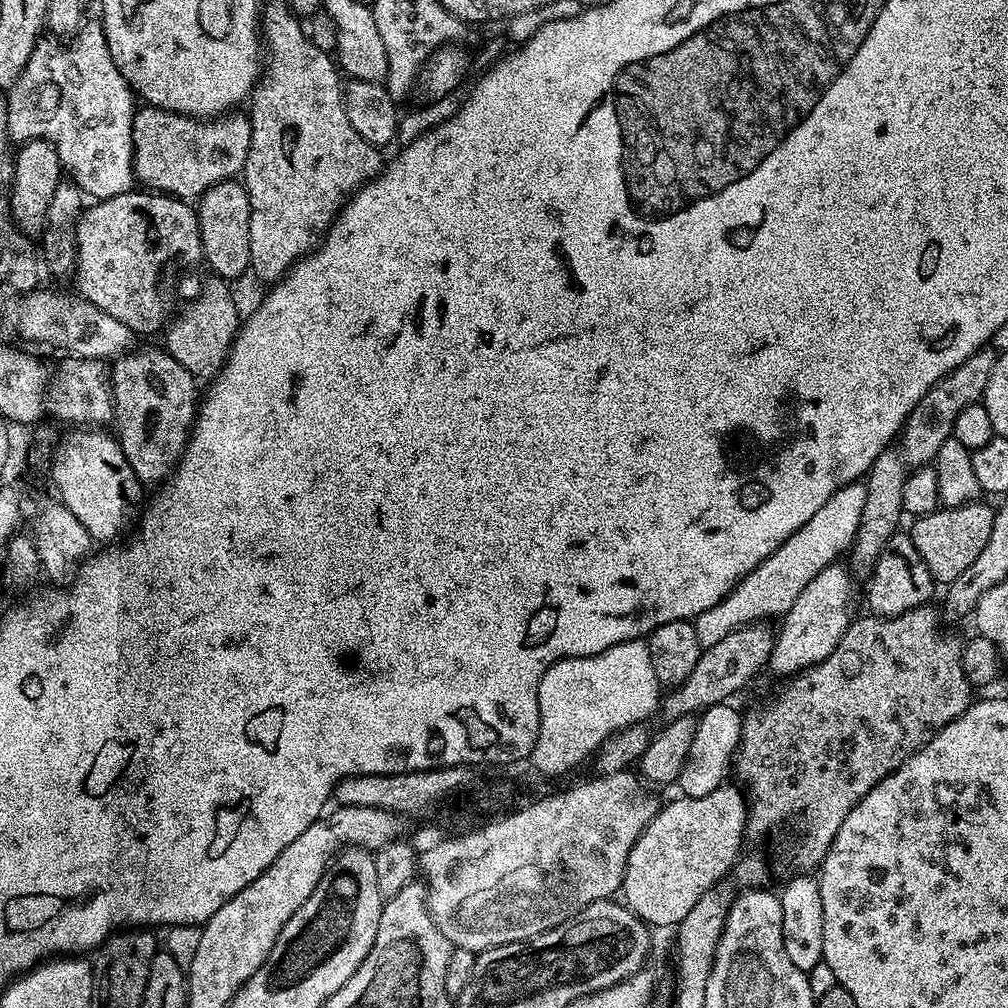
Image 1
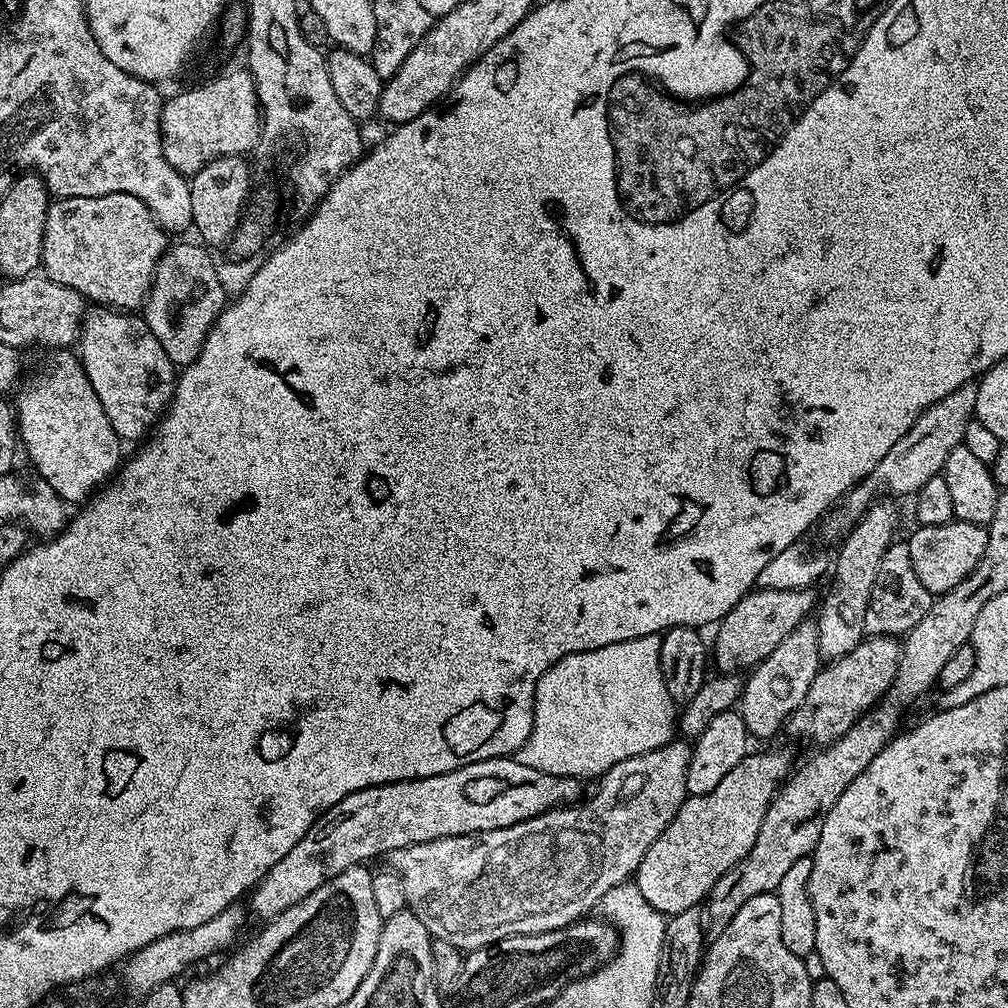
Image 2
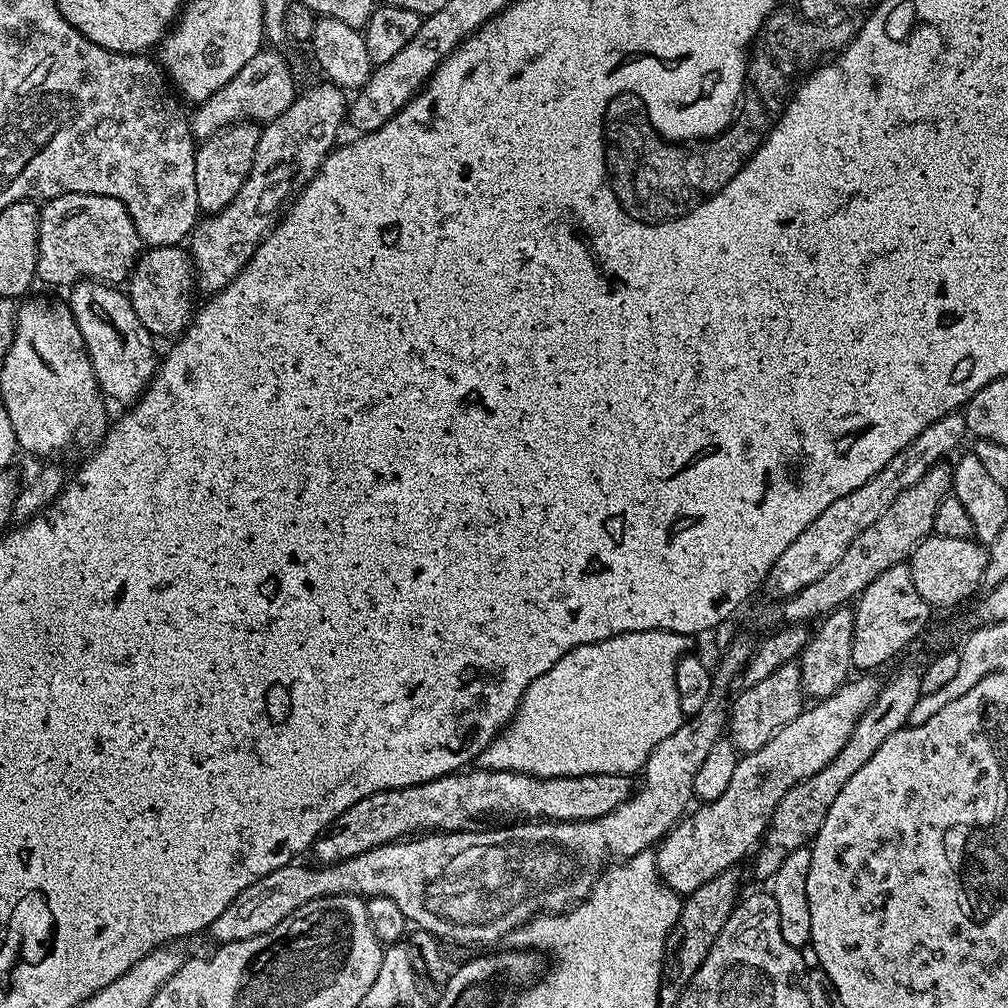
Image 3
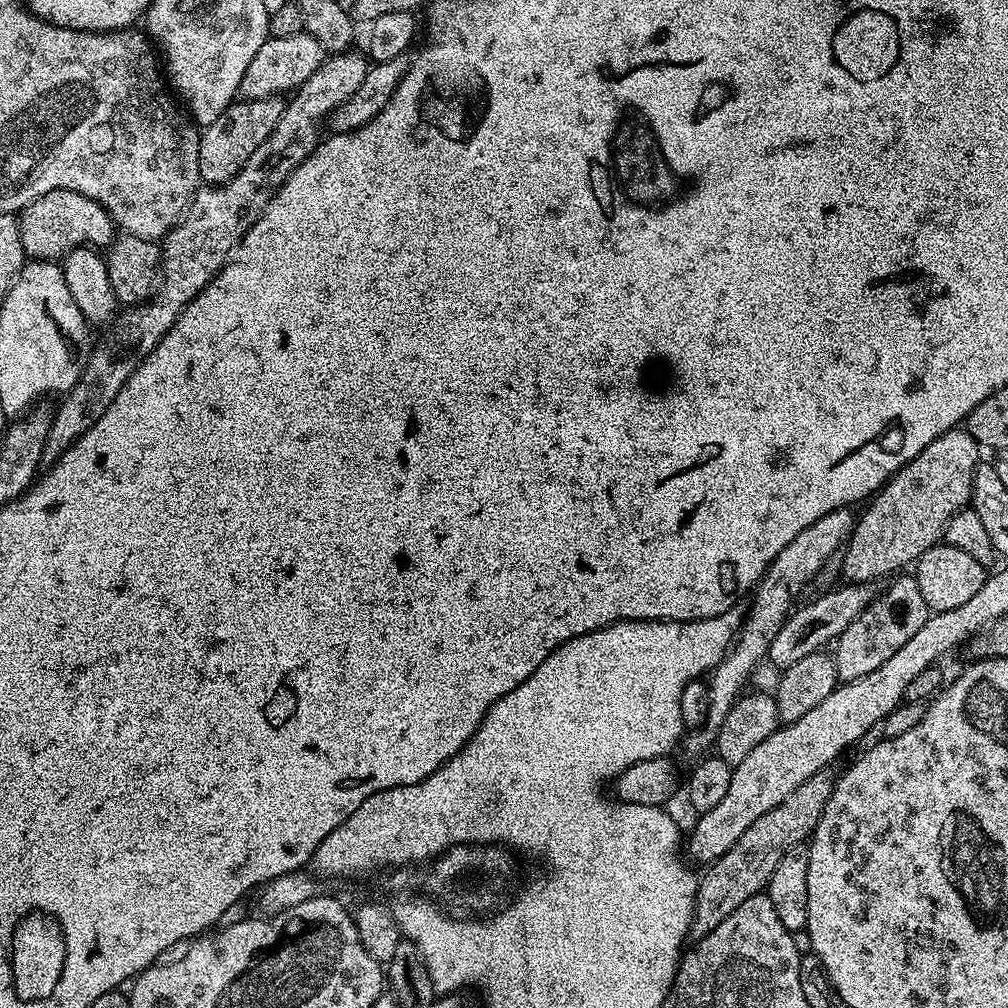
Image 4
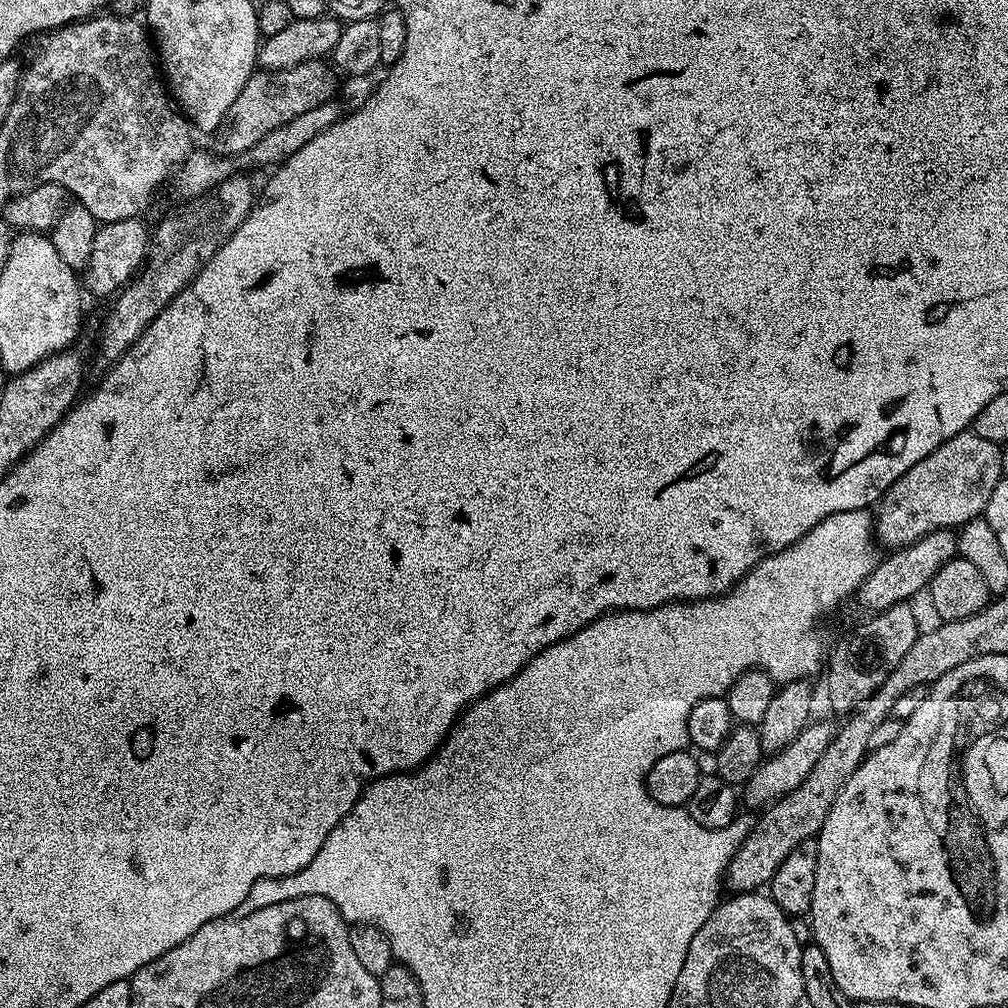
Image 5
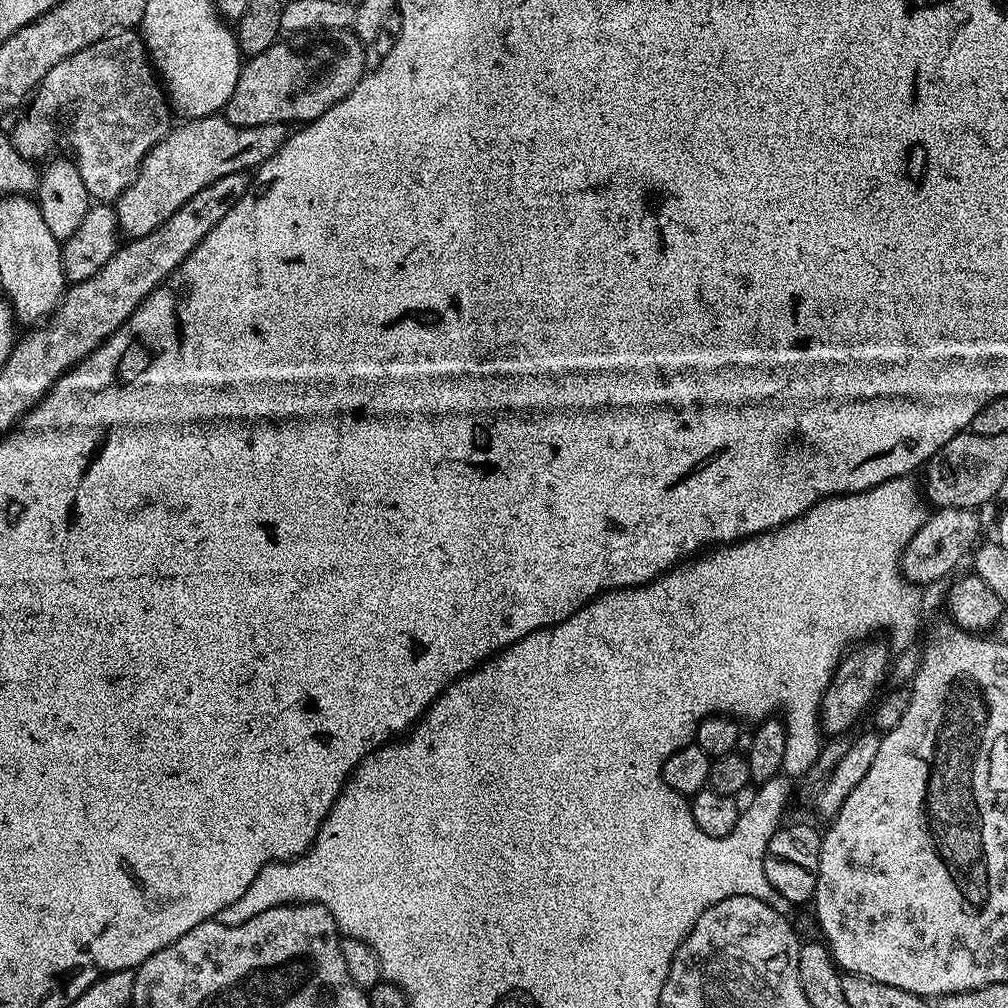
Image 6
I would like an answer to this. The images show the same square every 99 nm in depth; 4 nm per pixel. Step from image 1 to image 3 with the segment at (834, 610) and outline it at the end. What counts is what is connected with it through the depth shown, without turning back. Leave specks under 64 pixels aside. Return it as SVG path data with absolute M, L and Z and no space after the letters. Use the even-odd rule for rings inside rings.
M796 662L778 666L774 674L770 674L758 686L750 686L733 699L728 713L727 739L731 740L737 753L747 754L754 750L762 750L782 726L794 722L806 704L806 697L800 686L800 665Z

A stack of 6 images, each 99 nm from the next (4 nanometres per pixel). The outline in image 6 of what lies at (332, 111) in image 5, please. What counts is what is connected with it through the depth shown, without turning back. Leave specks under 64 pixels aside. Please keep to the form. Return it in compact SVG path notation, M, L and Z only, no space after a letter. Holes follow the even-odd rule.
M220 114L180 122L144 159L132 185L115 200L119 231L128 238L150 234L174 210L194 198L198 190L219 185L219 180L235 172L263 166L287 142L289 135L287 124L239 128Z

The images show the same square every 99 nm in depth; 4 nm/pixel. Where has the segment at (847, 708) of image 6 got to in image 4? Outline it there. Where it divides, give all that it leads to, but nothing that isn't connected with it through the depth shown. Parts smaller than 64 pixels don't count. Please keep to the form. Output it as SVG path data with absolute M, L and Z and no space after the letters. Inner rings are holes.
M900 574L892 582L885 592L883 589L877 595L872 605L858 619L846 626L844 633L834 642L837 681L847 682L866 678L866 674L874 674L874 670L878 670L886 658L898 654L898 650L902 650L902 646L906 646L906 642L918 634L918 626L928 620L930 609L926 606L926 598L922 598L918 590L915 575Z

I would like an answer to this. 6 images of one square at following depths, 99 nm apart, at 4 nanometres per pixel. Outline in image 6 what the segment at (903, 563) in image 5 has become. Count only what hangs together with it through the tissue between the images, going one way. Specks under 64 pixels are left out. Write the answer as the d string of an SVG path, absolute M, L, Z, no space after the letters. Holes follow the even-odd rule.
M938 508L925 519L924 524L910 538L900 559L900 573L917 586L932 584L943 576L951 577L960 563L973 551L980 532L980 520L971 508Z

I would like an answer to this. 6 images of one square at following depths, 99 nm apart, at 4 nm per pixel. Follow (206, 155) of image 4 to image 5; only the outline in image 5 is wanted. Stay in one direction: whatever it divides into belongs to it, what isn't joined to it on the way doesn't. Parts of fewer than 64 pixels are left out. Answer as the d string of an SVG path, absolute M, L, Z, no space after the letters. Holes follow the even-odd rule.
M323 59L307 60L281 72L253 72L246 86L242 86L242 94L234 98L230 110L226 110L222 122L215 130L214 139L220 143L219 155L235 158L253 148L262 138L266 138L270 130L290 122L290 118L298 118L298 114L306 114L306 110L311 110L322 102L333 99L335 92L332 91L336 88L337 77L333 69L324 63Z

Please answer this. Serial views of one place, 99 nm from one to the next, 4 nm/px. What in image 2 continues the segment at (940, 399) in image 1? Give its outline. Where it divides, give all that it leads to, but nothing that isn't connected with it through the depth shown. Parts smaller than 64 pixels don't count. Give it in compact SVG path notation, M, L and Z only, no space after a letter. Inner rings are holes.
M973 383L964 384L958 390L954 390L953 394L942 398L942 401L934 402L934 406L925 410L918 422L914 422L914 426L910 426L910 430L906 430L906 434L902 434L902 438L898 438L894 446L890 446L886 458L882 458L882 462L878 462L878 466L870 470L868 477L850 489L840 506L844 508L837 507L827 517L829 530L843 533L859 520L860 515L877 498L901 498L900 496L908 495L911 497L920 492L922 486L930 482L930 478L941 475L946 466L946 458L950 458L950 450L964 443L966 428L974 421L976 415L976 404L977 392Z

